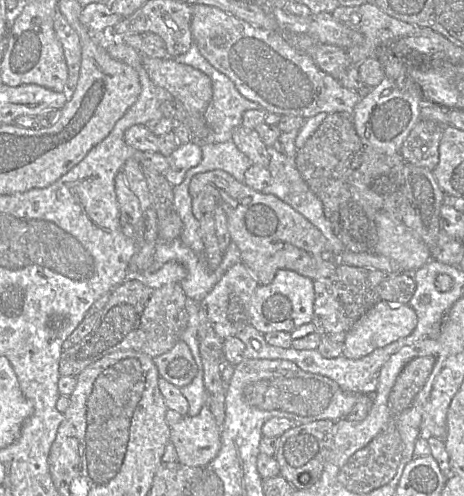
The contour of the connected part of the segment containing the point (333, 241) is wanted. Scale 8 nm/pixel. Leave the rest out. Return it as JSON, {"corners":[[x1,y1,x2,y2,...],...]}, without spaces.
{"corners":[[267,147,270,155,270,163,267,169,271,174,270,184,260,191,263,194,273,194,283,202,290,205,293,209,303,215,312,225,314,225,328,240,336,255,344,252,345,247,338,237,334,234,330,222,326,219,323,211,323,205,320,199,310,190,306,182,301,177,296,168,294,157,288,157,286,154,274,150,274,147]]}

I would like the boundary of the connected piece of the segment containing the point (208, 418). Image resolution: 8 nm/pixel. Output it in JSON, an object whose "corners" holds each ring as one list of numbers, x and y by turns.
{"corners":[[207,405,196,416,183,416,170,428,170,443,176,449,178,462,191,467,207,467,218,455,221,429]]}

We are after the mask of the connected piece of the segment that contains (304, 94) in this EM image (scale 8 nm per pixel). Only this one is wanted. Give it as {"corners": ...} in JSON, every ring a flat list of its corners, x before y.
{"corners":[[193,4,191,32,200,54,226,75,242,96,268,113,304,119,319,113,343,112,351,115,363,95,360,91,345,88,337,79,323,72,306,52,297,50,280,32,253,26,217,7]]}

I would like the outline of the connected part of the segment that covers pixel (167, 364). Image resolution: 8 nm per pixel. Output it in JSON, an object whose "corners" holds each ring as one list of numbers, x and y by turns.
{"corners":[[179,340,173,348,153,358,159,375,177,387,190,384,199,372,190,347]]}

